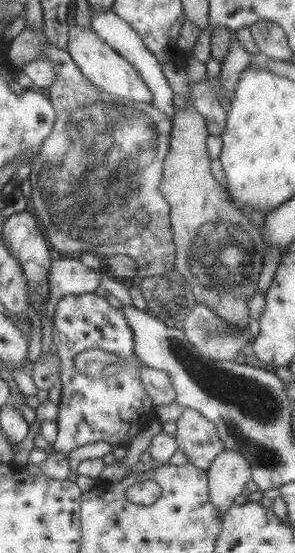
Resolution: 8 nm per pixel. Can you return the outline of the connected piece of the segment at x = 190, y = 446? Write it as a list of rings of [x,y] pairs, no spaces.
[[[184,408],[182,414],[177,418],[178,432],[175,434],[179,443],[179,449],[188,456],[188,462],[205,471],[211,469],[214,460],[226,450],[222,437],[219,436],[218,428],[206,416],[197,409]]]

